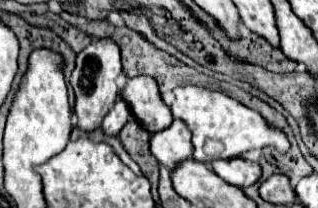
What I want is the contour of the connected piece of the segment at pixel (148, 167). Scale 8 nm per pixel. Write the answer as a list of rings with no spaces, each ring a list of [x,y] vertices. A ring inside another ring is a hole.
[[[129,119],[125,123],[125,127],[121,129],[119,133],[119,139],[121,143],[125,145],[127,153],[139,163],[139,167],[143,169],[145,177],[151,181],[151,185],[155,187],[157,181],[159,181],[159,163],[155,159],[155,155],[149,151],[149,139],[151,139],[151,133],[145,131],[145,127],[141,127],[137,123],[137,119]]]

